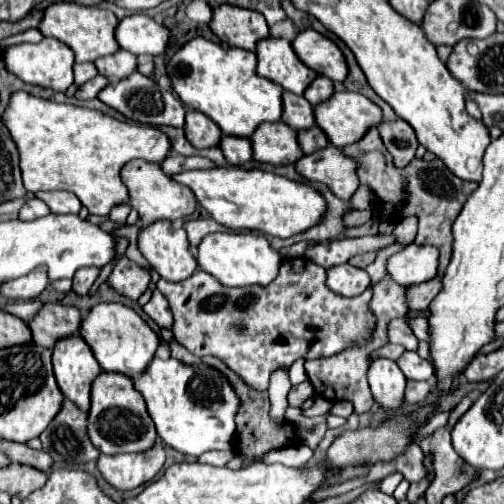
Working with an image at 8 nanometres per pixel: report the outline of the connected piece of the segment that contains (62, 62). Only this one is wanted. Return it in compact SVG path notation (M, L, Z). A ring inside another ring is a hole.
M42 39L40 43L20 43L14 47L8 47L4 51L4 63L10 73L14 73L18 79L30 83L48 87L52 91L66 91L74 83L74 53L68 45L60 43L58 39Z

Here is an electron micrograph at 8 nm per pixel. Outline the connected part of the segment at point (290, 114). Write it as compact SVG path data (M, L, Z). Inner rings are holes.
M284 91L284 113L282 113L282 121L286 125L290 125L292 129L300 131L300 129L310 129L316 125L316 119L314 119L314 107L304 99L304 97L298 97L290 91Z

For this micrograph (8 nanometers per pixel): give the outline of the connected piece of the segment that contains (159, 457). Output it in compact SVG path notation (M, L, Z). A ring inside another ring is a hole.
M158 439L156 445L146 453L136 455L100 455L98 471L108 485L118 491L132 491L156 477L164 465L164 445Z

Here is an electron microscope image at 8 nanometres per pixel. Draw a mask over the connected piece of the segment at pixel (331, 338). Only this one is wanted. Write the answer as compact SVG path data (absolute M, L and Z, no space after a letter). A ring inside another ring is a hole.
M294 257L282 261L278 277L266 287L262 285L232 287L232 289L222 287L218 279L210 277L204 271L196 271L194 277L188 277L186 281L178 281L178 283L160 279L156 287L170 303L174 315L172 333L180 345L184 345L190 353L198 357L204 355L220 357L250 387L264 391L268 389L268 379L274 369L290 367L300 357L302 359L330 357L352 343L364 343L368 339L368 333L374 325L374 317L368 317L368 299L372 295L370 287L358 297L342 297L330 291L324 281L326 281L326 271L320 265L312 263L306 257Z

